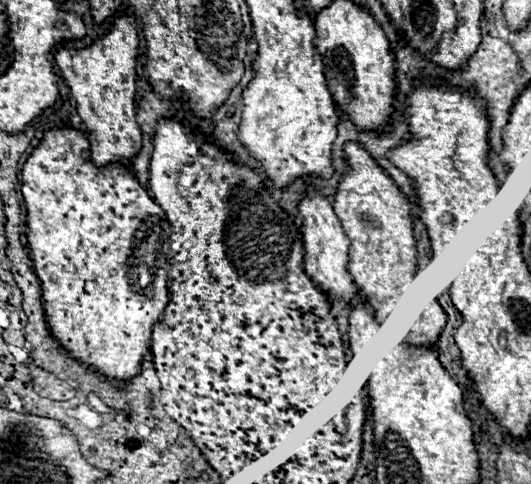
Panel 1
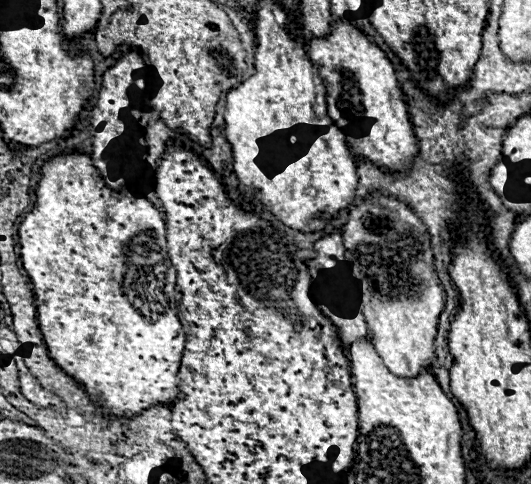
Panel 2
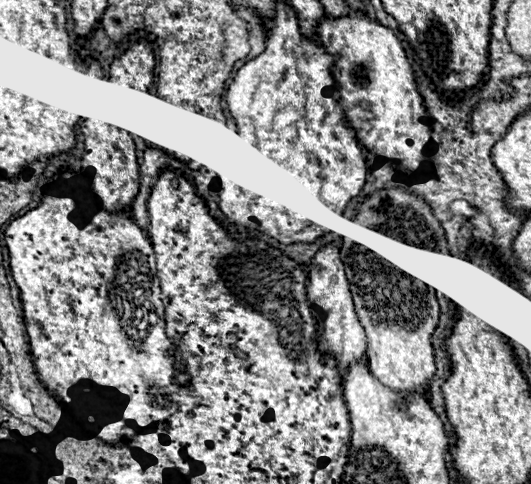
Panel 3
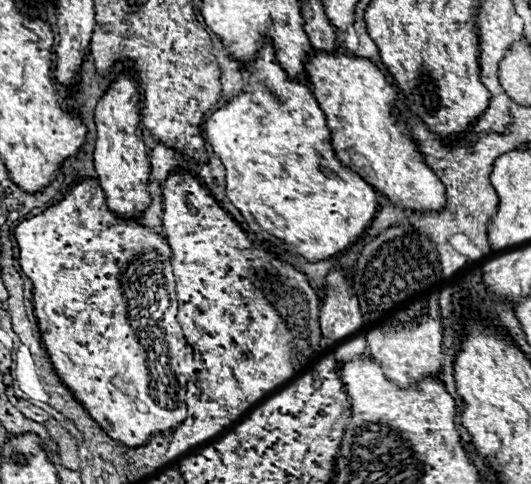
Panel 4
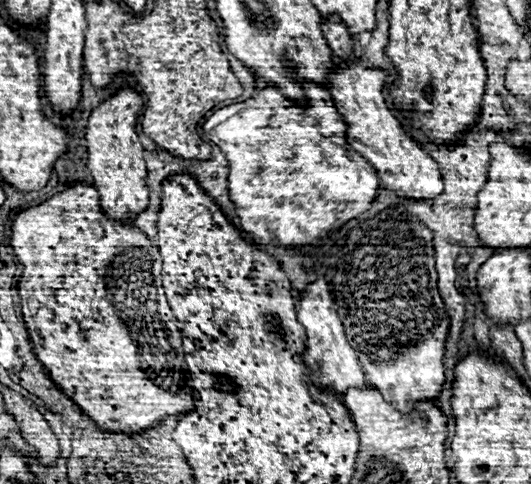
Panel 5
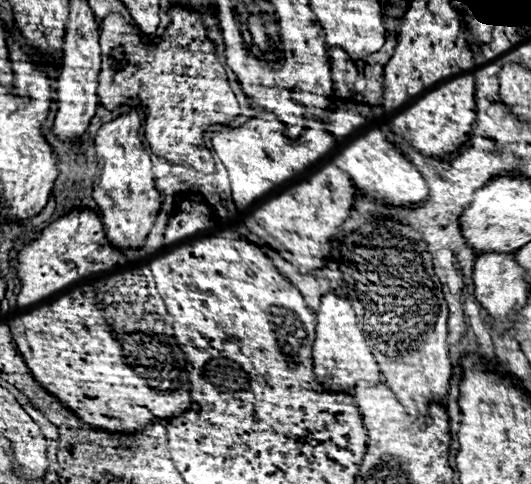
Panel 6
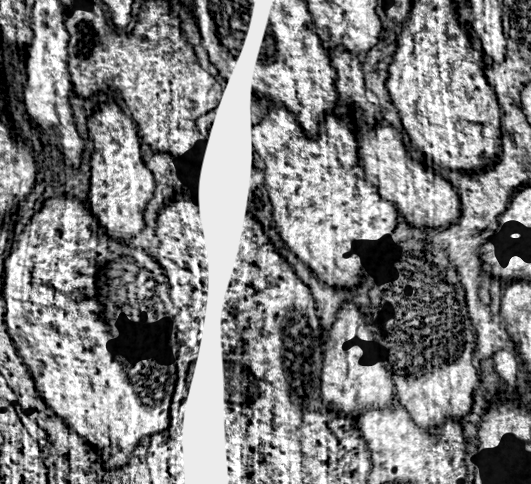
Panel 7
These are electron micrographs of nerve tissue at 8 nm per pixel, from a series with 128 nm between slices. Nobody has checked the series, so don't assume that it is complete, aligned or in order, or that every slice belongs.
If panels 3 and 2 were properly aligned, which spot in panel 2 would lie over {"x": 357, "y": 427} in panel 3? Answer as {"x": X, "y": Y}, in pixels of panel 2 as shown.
{"x": 366, "y": 412}

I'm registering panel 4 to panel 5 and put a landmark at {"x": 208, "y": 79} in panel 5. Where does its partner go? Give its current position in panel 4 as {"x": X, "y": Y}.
{"x": 197, "y": 82}

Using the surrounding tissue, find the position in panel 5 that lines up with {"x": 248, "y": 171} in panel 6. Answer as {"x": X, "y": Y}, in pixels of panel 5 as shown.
{"x": 258, "y": 152}

